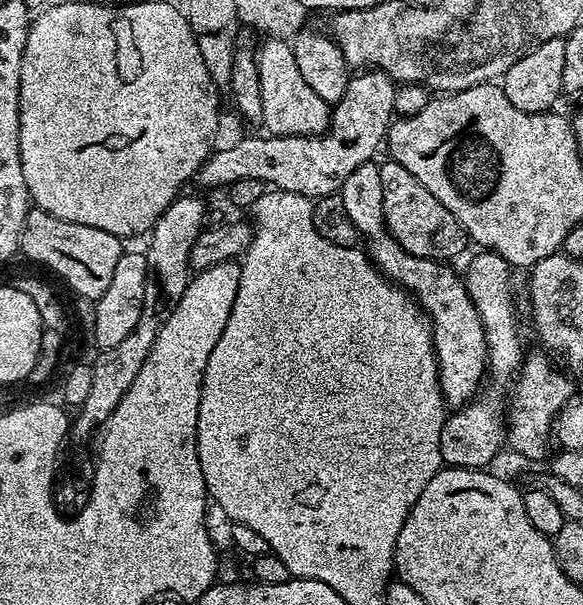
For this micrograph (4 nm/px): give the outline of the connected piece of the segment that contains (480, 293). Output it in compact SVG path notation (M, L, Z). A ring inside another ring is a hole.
M482 250L468 264L464 279L469 297L480 314L482 329L485 330L488 383L485 388L465 407L447 415L442 424L440 450L447 467L487 467L505 445L506 395L511 384L521 371L524 359L522 342L518 332L514 294L512 292L511 265L502 256Z

